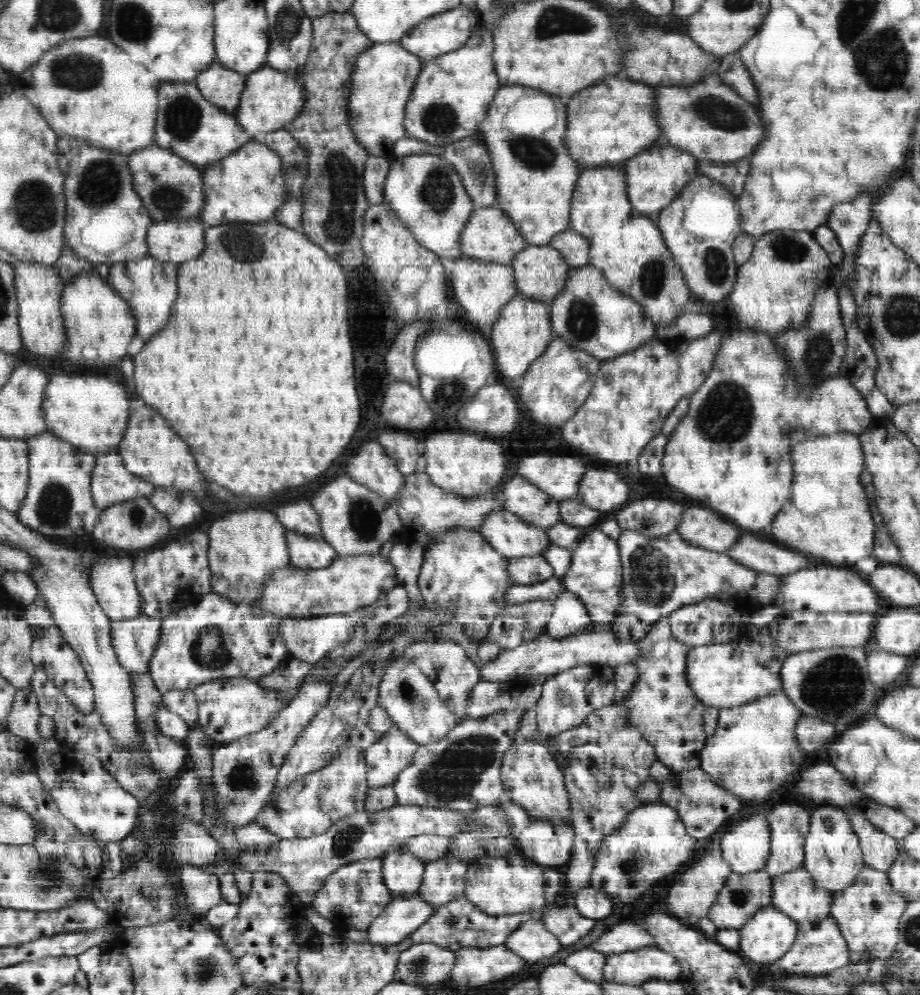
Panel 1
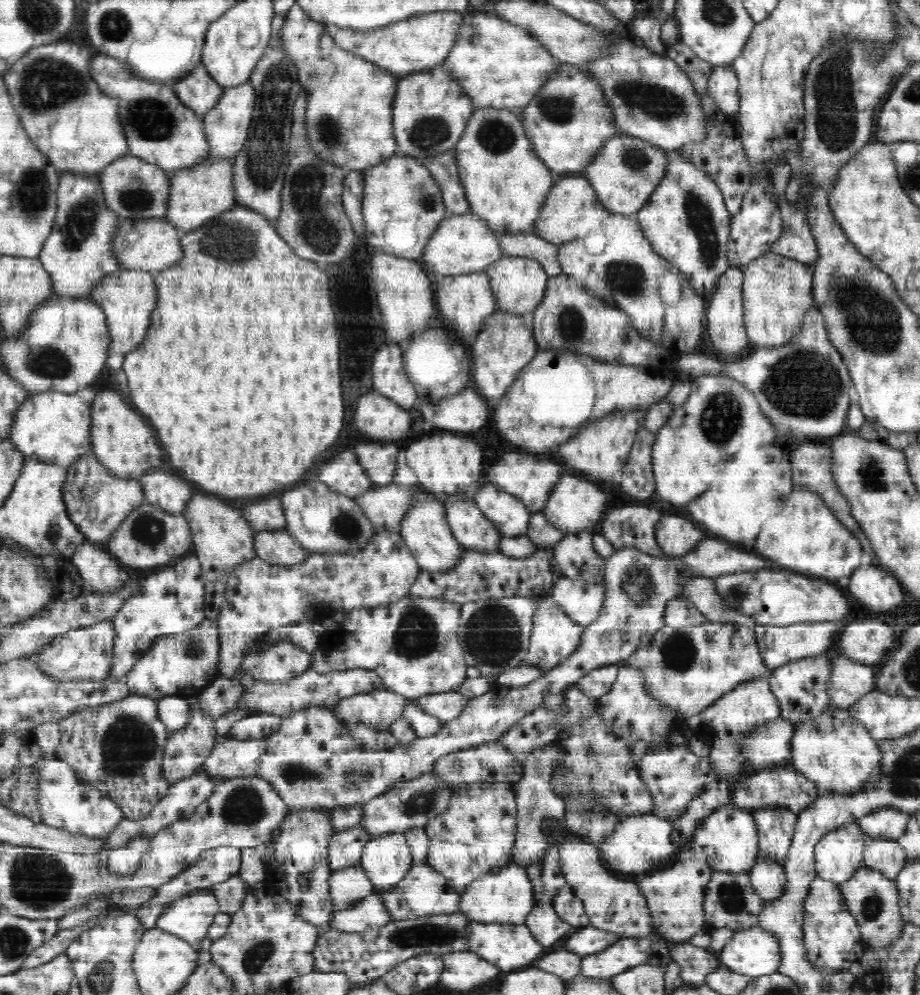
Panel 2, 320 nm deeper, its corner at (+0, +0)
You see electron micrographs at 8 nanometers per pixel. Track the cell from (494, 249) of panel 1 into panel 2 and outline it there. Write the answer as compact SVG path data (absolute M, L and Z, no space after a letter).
M474 212L452 215L442 219L431 237L418 261L426 272L434 272L438 277L484 271L487 266L503 257L499 250L497 233Z

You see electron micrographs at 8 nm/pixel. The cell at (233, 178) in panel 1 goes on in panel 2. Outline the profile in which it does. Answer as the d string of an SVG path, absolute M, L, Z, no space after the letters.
M207 156L202 162L186 169L170 172L170 194L164 218L178 230L182 237L190 231L200 229L206 221L234 208L234 159Z

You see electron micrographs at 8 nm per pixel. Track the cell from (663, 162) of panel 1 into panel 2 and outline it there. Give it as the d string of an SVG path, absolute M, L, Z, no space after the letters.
M616 135L595 154L581 174L596 191L598 200L614 214L636 214L648 201L654 189L664 180L670 153L650 142L629 135Z

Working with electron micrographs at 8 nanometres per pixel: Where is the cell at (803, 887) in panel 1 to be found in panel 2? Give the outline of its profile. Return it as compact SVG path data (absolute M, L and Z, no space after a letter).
M760 857L748 871L752 889L765 901L780 898L786 886L786 873L782 865Z

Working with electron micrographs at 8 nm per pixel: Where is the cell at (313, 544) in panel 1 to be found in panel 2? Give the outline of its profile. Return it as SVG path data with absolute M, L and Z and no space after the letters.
M286 530L256 533L254 548L256 557L278 566L294 566L312 554Z

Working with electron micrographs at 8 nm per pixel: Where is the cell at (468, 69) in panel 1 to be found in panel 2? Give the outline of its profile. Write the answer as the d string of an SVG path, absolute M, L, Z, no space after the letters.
M441 64L401 77L393 104L392 125L397 152L420 161L454 149L474 111L471 98L462 92L462 87Z

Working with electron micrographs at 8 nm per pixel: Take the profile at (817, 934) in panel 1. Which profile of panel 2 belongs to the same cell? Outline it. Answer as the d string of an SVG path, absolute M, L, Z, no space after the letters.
M818 876L810 883L810 893L804 904L803 933L806 955L814 968L820 970L848 971L851 964L859 962L866 947L856 917L848 910L838 886Z

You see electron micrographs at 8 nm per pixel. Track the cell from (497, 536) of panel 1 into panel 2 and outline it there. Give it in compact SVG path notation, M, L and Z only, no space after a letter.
M460 497L445 500L446 522L454 538L466 549L479 553L496 553L503 536L469 498L466 502Z

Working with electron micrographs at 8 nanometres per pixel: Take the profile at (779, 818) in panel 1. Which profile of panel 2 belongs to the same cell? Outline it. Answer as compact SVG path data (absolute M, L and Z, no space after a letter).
M768 808L753 812L761 857L784 864L794 833L797 815L791 809Z

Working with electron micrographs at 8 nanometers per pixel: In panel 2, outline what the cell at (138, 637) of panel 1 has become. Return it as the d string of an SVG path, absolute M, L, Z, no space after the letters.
M112 620L98 622L93 626L86 626L70 633L52 638L49 645L44 646L40 652L30 655L30 661L38 667L40 673L57 680L102 680L109 676L114 656L113 640L116 632Z

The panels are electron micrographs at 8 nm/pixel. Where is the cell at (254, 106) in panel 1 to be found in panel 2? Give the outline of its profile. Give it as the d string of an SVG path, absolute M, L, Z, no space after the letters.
M246 82L240 86L228 87L218 99L217 106L203 115L202 125L208 141L209 156L216 158L234 158L242 151L248 140L249 128L254 116L256 93L254 87Z

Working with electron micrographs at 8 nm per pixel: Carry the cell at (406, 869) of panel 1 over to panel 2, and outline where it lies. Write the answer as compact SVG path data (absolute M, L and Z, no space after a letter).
M388 833L370 839L363 846L360 866L376 892L392 889L413 866L411 848L404 833Z

